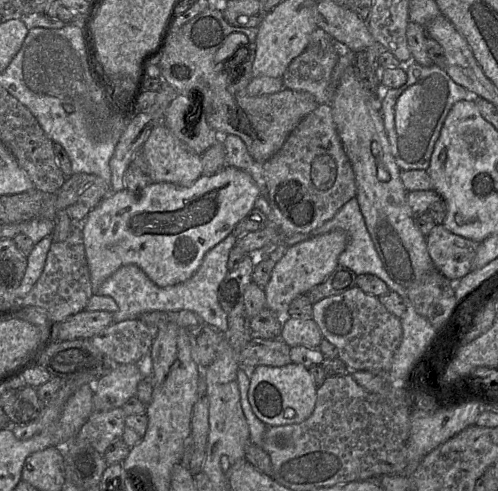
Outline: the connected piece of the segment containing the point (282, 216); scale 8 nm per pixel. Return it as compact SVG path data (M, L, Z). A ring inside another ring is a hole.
M330 104L319 105L298 124L282 148L263 164L263 175L270 205L268 224L277 227L282 240L287 236L310 233L332 219L345 203L356 197L355 174L334 124Z

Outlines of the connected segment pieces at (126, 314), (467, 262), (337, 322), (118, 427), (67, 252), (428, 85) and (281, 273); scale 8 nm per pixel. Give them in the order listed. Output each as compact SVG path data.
M232 233L210 249L204 256L203 261L194 275L185 282L159 287L145 272L136 265L126 265L119 268L114 274L106 279L97 294L110 296L117 305L118 310L113 315L114 322L138 319L140 315L152 311L181 311L188 310L196 313L201 322L225 332L228 327L227 313L219 303L218 288L228 273L228 259L230 251L235 247L237 237Z
M436 224L426 241L436 269L450 281L457 282L472 270L480 242L453 234L443 224Z
M354 286L341 294L321 299L313 305L313 319L319 326L324 339L338 349L338 358L348 367L348 374L355 371L387 372L393 356L402 340L400 318L391 314L379 301L378 297L366 294L358 286Z
M122 407L93 411L77 433L77 441L86 442L104 454L112 443L122 438L126 417Z
M72 226L68 238L50 246L44 270L31 291L17 303L59 323L85 310L93 295L82 232Z
M414 62L406 75L405 84L400 88L389 88L381 100L384 128L400 170L427 170L449 111L456 102L470 98L470 92L435 64L426 67Z
M337 229L288 246L282 258L276 262L271 278L264 287L267 308L284 318L290 303L295 298L324 282L334 271L347 242L347 233L342 229Z

